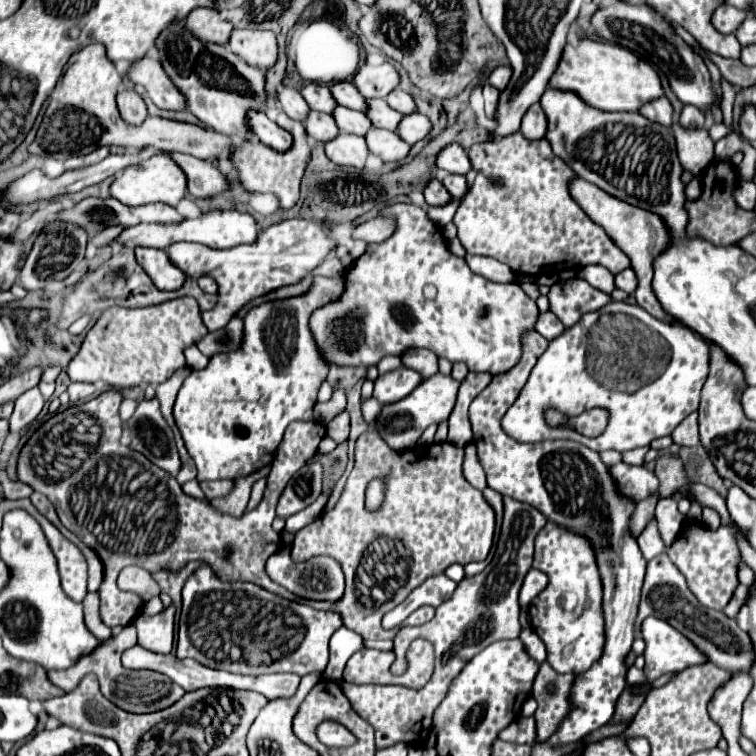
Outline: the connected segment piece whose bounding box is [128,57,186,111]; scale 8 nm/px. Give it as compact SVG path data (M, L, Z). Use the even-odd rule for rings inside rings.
M146 57L138 63L134 63L130 67L128 75L134 83L144 85L144 89L148 91L148 97L152 99L152 103L156 107L168 109L168 111L184 111L186 109L186 97L166 75L160 61Z

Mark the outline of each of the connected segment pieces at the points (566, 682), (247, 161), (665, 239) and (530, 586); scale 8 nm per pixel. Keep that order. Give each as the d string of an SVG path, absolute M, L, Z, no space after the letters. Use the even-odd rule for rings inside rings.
M542 663L534 681L532 697L538 701L536 709L536 727L538 727L538 743L550 737L558 727L558 721L566 717L566 709L570 709L570 701L566 701L566 693L570 693L570 681L574 675L560 675L550 669L550 665ZM552 685L552 691L548 689Z
M280 113L276 117L276 123L282 129L288 129L292 133L294 149L280 153L270 149L260 141L248 141L248 143L242 143L234 149L232 163L240 171L240 181L242 181L244 189L248 189L252 193L276 193L280 199L280 205L284 209L288 209L298 201L298 187L300 187L300 179L304 175L304 169L310 161L311 148L308 147L308 133L306 133L302 123L290 121L290 117L286 117L286 113Z
M574 179L574 183L570 183L570 195L574 197L574 201L584 209L584 213L598 225L604 227L604 231L608 233L608 237L618 245L622 247L622 251L630 257L632 261L632 269L638 277L638 289L634 293L636 297L636 303L646 309L650 315L654 315L656 319L668 319L666 311L662 309L660 301L656 299L654 295L654 289L652 289L652 275L654 275L654 259L670 245L672 241L672 235L670 235L670 229L668 225L664 223L664 219L652 211L646 211L646 209L640 209L640 207L634 207L626 201L620 201L612 195L608 195L606 191L598 189L596 185L584 181L584 179Z
M530 569L530 573L524 579L524 585L520 589L520 605L526 609L530 601L546 587L546 575L538 569Z

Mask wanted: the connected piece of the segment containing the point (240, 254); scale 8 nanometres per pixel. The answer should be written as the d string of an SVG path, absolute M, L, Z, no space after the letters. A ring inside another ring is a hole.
M288 219L260 231L258 241L254 245L240 245L234 249L216 251L206 249L206 245L182 241L168 245L164 251L168 253L170 261L186 275L210 275L218 283L216 307L212 311L202 313L206 329L216 331L222 329L230 321L230 317L250 299L264 295L276 287L300 281L308 271L318 267L334 247L336 243L326 235L326 231L318 223L306 219Z

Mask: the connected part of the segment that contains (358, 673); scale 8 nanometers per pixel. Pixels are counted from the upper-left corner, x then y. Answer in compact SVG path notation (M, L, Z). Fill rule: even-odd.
M362 649L354 653L344 669L344 681L348 683L380 683L420 688L430 679L433 665L418 663L423 660L417 652L417 663L413 663L413 676L396 676L390 673L390 665L394 661L394 651L378 651L378 649Z

